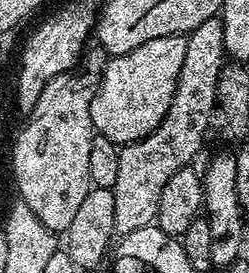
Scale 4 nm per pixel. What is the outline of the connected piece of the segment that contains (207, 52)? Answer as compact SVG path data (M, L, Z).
M219 17L202 21L202 25L198 25L198 29L188 35L182 73L166 117L162 117L154 133L120 147L118 181L114 181L111 187L114 193L114 229L117 236L123 237L134 233L134 229L155 224L162 189L170 177L178 173L178 169L189 166L193 162L192 158L203 149L208 126L217 110L218 73L222 73L225 62L222 21Z

